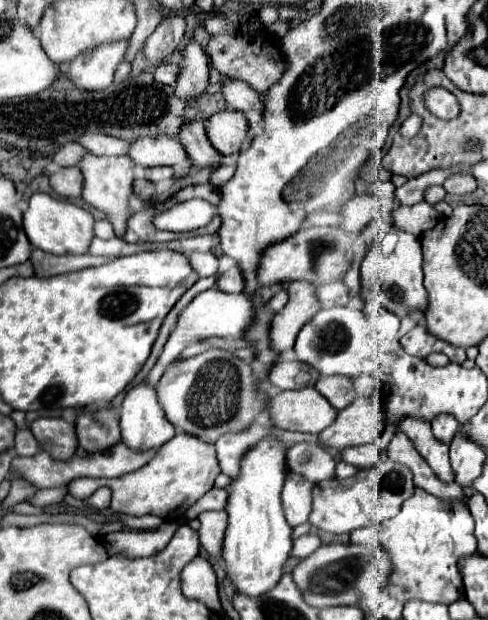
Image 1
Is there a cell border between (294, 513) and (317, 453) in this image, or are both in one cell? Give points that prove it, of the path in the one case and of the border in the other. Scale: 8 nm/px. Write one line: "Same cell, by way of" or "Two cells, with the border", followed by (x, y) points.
Two cells, with the border (289, 471), (303, 475), (305, 479), (308, 479), (311, 483), (314, 484)

